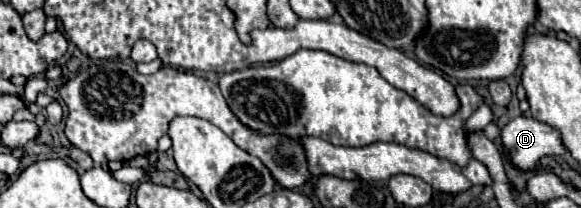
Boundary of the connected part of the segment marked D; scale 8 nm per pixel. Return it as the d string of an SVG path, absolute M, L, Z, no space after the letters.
M519 115L519 117L511 119L501 129L501 141L503 141L505 151L509 153L511 163L515 167L519 167L521 171L531 171L543 155L563 155L565 153L563 143L559 141L559 131L557 129L551 129L545 123L539 123L537 119L533 119L529 115Z

